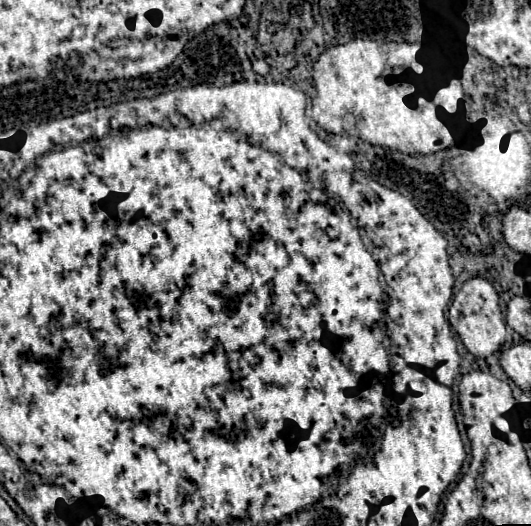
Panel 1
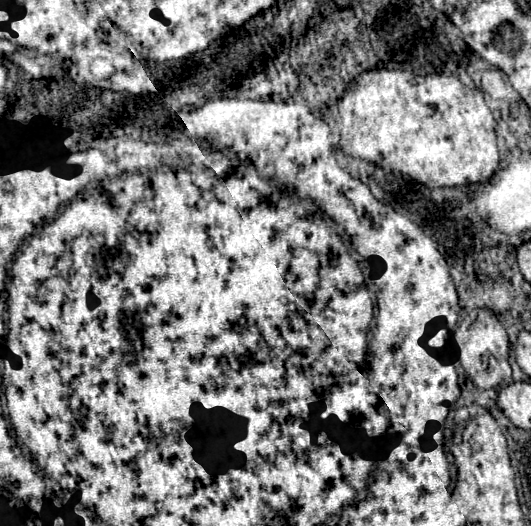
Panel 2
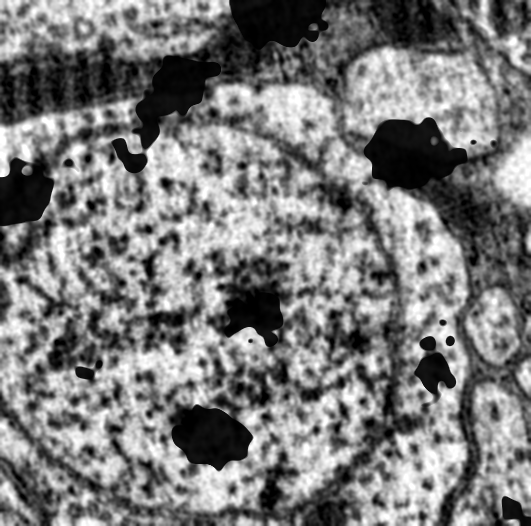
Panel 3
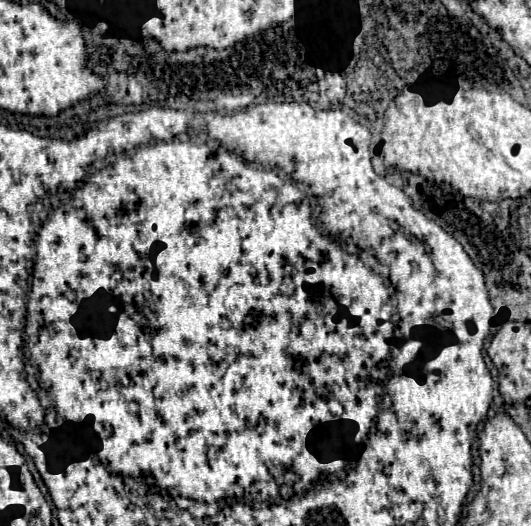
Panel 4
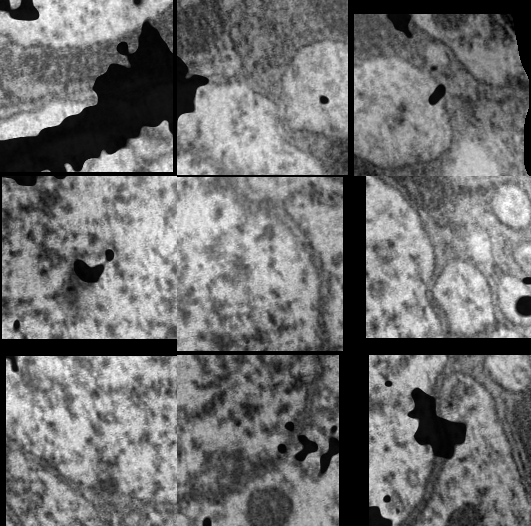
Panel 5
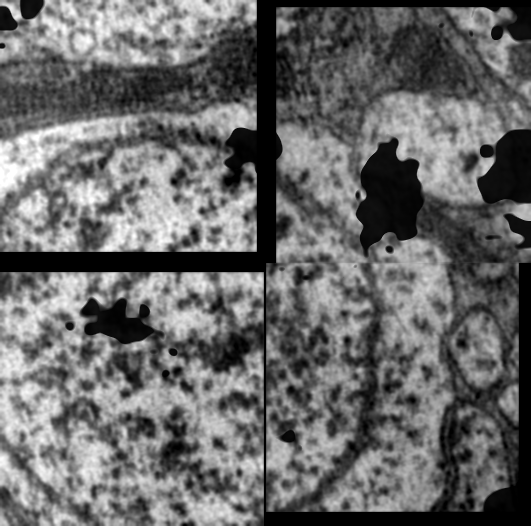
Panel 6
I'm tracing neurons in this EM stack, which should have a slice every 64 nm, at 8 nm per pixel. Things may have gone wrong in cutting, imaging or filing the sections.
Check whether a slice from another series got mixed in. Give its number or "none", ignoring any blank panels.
none

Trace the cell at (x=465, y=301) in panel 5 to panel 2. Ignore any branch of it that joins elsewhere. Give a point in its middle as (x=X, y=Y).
(x=483, y=347)

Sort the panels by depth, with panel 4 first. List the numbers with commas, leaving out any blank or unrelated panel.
4, 5, 2, 6, 3, 1

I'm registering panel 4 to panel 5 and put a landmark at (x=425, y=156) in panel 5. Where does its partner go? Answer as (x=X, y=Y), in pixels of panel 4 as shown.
(x=514, y=191)

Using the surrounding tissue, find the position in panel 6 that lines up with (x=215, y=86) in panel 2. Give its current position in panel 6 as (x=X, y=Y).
(x=216, y=90)

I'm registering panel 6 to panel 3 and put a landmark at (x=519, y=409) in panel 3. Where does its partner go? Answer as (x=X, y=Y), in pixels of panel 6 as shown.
(x=500, y=433)

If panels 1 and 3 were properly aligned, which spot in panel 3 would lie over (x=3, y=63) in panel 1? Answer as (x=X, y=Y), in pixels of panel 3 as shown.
(x=34, y=45)

